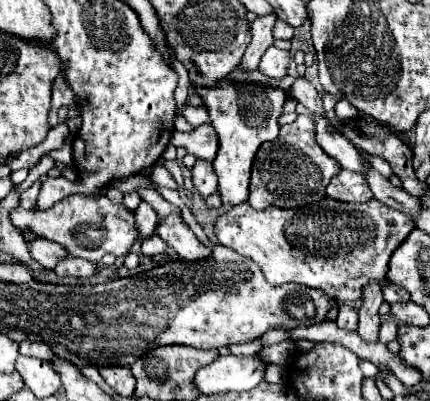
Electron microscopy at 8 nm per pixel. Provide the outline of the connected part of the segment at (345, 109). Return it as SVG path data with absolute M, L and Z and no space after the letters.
M338 99L334 111L336 111L336 115L338 115L340 121L350 121L350 119L358 117L358 111L348 101L344 101L344 99Z

